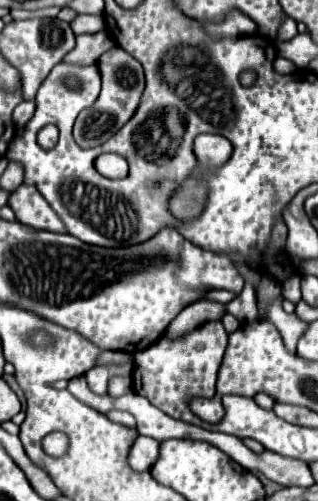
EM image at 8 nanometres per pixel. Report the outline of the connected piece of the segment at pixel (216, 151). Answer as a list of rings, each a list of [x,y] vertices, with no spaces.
[[[200,134],[194,140],[194,154],[200,164],[200,172],[216,168],[220,160],[228,160],[232,154],[232,146],[226,138],[218,134]]]

